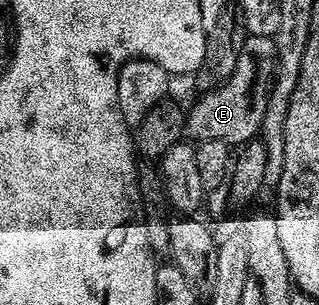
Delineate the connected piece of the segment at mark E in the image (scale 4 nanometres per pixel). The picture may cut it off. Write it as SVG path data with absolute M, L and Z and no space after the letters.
M248 34L241 52L230 78L212 91L201 93L197 102L187 107L186 134L189 139L197 143L222 140L229 147L239 148L259 135L272 79L276 77L276 39Z

